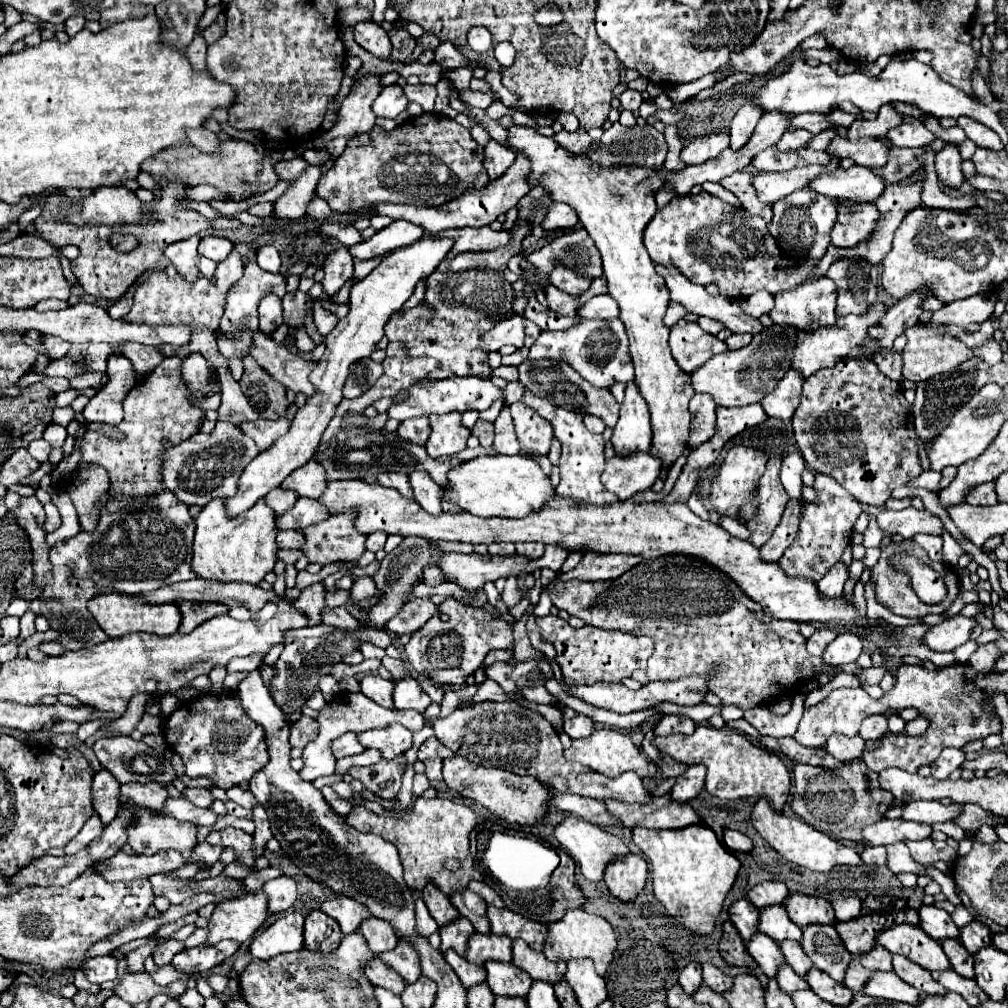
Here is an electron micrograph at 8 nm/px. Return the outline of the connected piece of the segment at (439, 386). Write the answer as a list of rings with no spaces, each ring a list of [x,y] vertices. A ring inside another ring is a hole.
[[[455,376],[455,378],[443,378],[443,380],[419,380],[409,388],[409,396],[403,400],[395,400],[391,408],[387,410],[389,418],[395,418],[399,422],[415,416],[431,416],[431,414],[445,414],[445,412],[467,412],[467,410],[485,410],[491,406],[493,400],[503,400],[503,390],[493,386],[491,380],[481,380],[477,376]]]

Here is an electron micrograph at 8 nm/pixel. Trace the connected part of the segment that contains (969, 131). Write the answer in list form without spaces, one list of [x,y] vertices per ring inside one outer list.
[[[961,116],[961,118],[957,120],[957,126],[963,128],[965,134],[967,134],[967,138],[973,140],[977,146],[989,148],[989,150],[1003,150],[1001,138],[999,138],[993,130],[989,130],[987,126],[983,126],[983,124],[967,118],[967,116]]]

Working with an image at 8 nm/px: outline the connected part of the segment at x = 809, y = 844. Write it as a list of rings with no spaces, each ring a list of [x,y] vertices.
[[[761,798],[755,804],[753,814],[751,814],[751,822],[753,822],[755,830],[761,834],[761,838],[779,856],[783,856],[785,860],[789,860],[789,862],[793,862],[797,866],[803,866],[803,868],[809,868],[809,870],[815,870],[815,872],[829,872],[831,868],[843,866],[843,864],[847,864],[847,866],[859,866],[859,864],[863,864],[855,848],[839,844],[837,840],[833,840],[833,838],[825,836],[823,832],[811,828],[809,824],[805,824],[799,818],[787,818],[787,816],[783,816],[781,812],[773,810],[771,804],[765,798]]]

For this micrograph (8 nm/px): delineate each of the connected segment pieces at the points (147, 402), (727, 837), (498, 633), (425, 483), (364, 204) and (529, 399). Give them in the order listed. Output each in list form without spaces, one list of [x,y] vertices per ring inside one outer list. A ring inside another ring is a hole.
[[[165,358],[145,382],[137,384],[125,398],[125,418],[119,430],[125,434],[123,440],[111,440],[101,430],[87,430],[81,440],[81,468],[95,462],[109,472],[111,494],[145,496],[147,492],[163,490],[163,480],[159,474],[159,458],[167,446],[175,446],[195,432],[199,432],[205,412],[195,408],[187,396],[201,398],[203,394],[189,394],[181,378],[181,358]]]
[[[725,830],[723,832],[723,842],[733,852],[751,852],[751,848],[753,848],[753,842],[737,830]]]
[[[447,598],[441,604],[441,614],[447,614],[447,622],[433,616],[413,638],[405,644],[407,662],[425,678],[443,686],[463,686],[479,664],[485,660],[489,650],[513,648],[513,630],[505,620],[495,620],[483,608],[469,608],[461,602]]]
[[[419,470],[409,472],[409,480],[419,506],[429,514],[441,514],[441,500],[439,500],[441,486],[427,472]]]
[[[421,114],[417,120],[405,122],[391,132],[375,126],[367,140],[371,144],[347,146],[345,152],[335,160],[335,164],[321,176],[315,194],[331,206],[335,212],[359,212],[369,214],[377,202],[395,202],[395,204],[413,204],[413,206],[441,206],[451,198],[461,196],[469,188],[483,188],[489,182],[487,172],[483,170],[483,148],[471,138],[469,130],[457,124],[455,120],[443,114]]]
[[[525,390],[521,400],[523,400],[523,404],[533,408],[541,418],[545,418],[553,426],[553,434],[563,446],[563,454],[561,454],[561,462],[559,462],[561,482],[557,486],[557,494],[567,496],[567,498],[577,498],[577,500],[583,500],[583,502],[591,502],[591,504],[599,504],[599,506],[617,502],[613,498],[613,494],[607,492],[603,488],[601,480],[599,480],[599,476],[603,472],[603,466],[605,466],[603,438],[591,438],[591,432],[583,424],[585,414],[577,414],[577,412],[569,412],[565,408],[559,408],[559,406],[547,402],[547,399],[537,398],[529,390]]]

